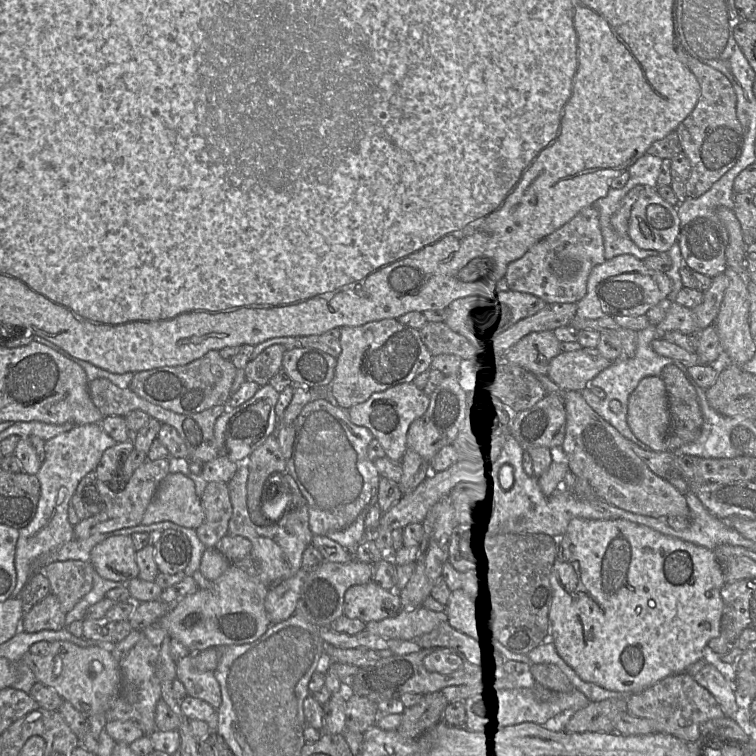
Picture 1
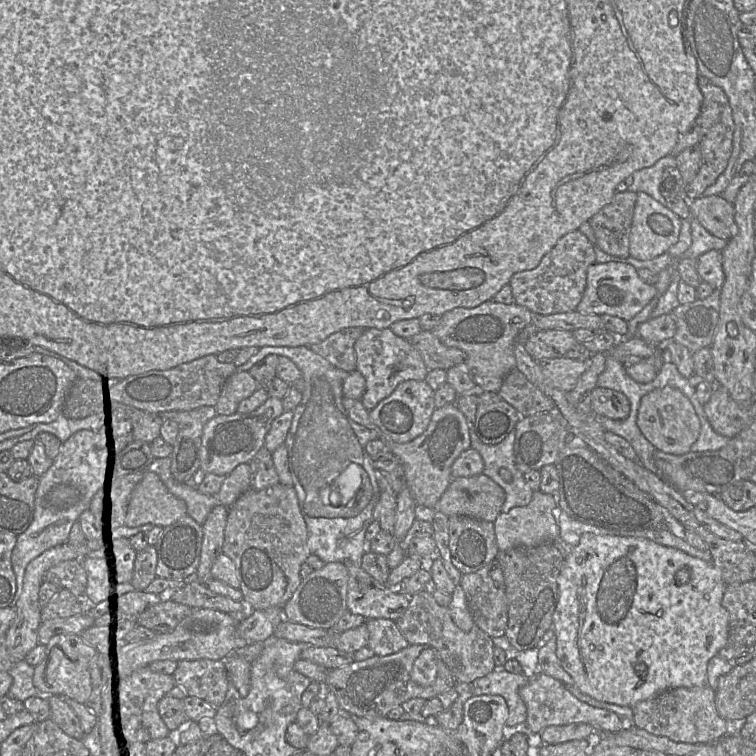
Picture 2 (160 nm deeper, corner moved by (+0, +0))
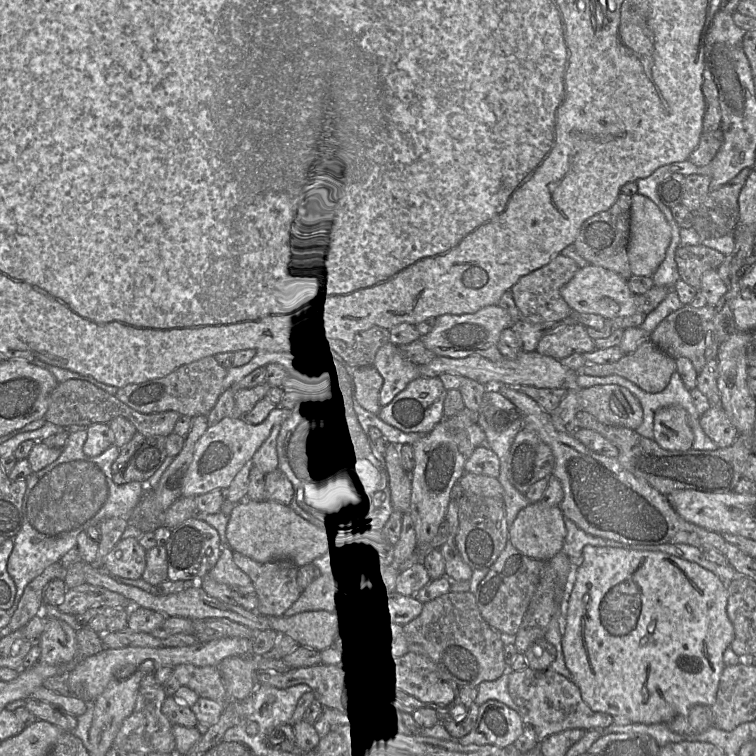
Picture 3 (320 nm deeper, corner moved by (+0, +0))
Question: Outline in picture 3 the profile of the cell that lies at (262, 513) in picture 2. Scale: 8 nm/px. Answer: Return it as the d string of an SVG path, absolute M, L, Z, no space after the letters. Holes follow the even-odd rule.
M236 551L233 560L251 579L260 615L284 616L304 590L298 583L299 567L291 561L260 563Z

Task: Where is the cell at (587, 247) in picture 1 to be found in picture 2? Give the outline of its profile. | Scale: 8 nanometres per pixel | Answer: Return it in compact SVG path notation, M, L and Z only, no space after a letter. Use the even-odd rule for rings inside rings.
M578 229L569 232L557 241L536 268L512 276L509 283L515 303L526 307L534 315L575 311L586 289L588 267L595 263L595 246L590 240Z

